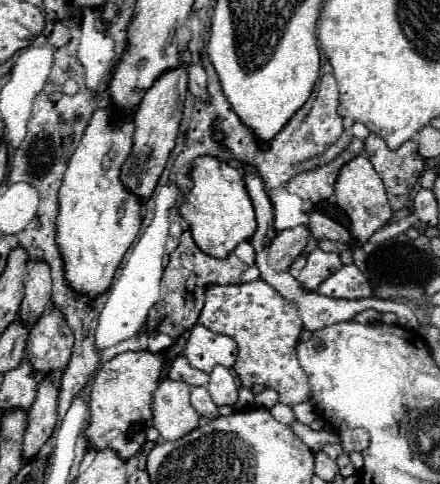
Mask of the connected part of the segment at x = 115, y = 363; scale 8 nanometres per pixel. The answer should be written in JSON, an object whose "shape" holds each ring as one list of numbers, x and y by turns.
{"shape":[[127,351,119,353,111,361,107,361,95,375,89,407,91,421,87,427,87,441,95,449,111,447,129,461,145,443,145,431,153,425,151,415,151,397,159,385,163,369,163,353,151,351]]}

